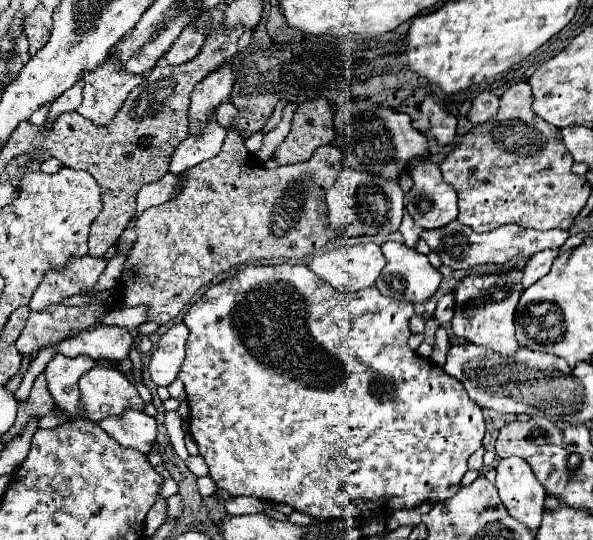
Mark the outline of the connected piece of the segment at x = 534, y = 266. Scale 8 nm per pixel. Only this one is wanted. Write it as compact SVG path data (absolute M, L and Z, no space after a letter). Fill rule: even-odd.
M551 249L541 251L541 253L535 253L529 259L529 263L523 267L523 281L521 281L523 287L533 285L537 279L541 279L543 275L547 275L555 257L557 257L557 251L551 251Z

